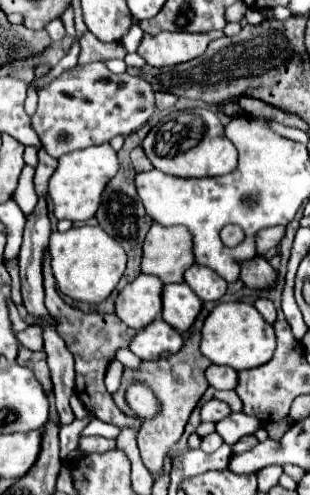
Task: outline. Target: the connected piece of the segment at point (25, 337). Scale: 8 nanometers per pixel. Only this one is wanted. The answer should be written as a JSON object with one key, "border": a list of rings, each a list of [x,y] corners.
{"border":[[[38,324],[28,326],[26,330],[18,332],[16,336],[18,336],[18,342],[20,342],[22,346],[26,346],[28,350],[42,350],[42,346],[44,346],[44,338],[42,338],[42,326],[38,326]]]}

